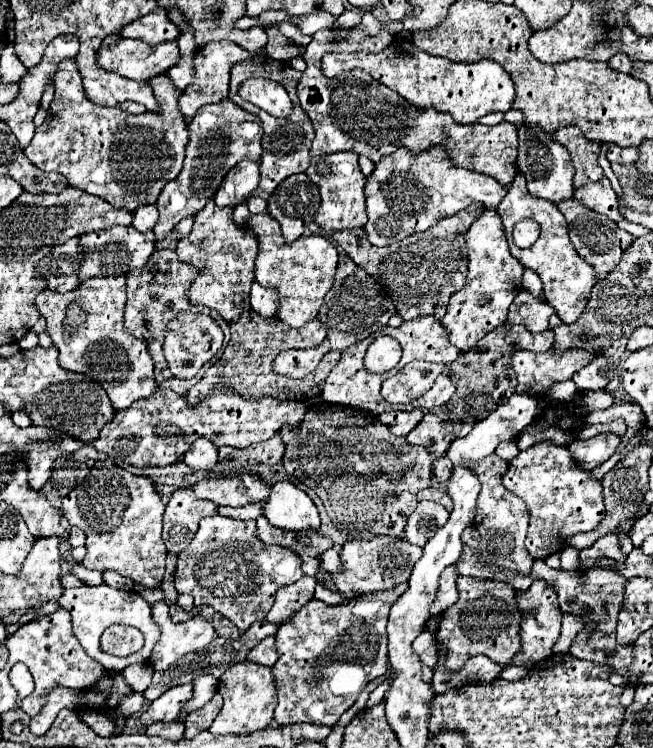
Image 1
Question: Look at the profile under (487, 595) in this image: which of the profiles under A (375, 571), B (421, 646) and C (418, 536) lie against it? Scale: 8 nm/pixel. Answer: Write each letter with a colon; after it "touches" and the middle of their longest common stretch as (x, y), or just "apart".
A: apart
B: touches (436, 643)
C: apart

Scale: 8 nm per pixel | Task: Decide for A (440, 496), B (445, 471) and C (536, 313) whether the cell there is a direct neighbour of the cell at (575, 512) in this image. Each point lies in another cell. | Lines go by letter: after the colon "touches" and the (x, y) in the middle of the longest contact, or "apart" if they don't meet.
A: apart
B: apart
C: apart

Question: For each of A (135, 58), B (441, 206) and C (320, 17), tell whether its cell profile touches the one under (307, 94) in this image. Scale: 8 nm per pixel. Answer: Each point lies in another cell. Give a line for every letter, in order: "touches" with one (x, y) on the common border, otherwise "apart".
A: apart
B: touches (448, 159)
C: touches (322, 29)

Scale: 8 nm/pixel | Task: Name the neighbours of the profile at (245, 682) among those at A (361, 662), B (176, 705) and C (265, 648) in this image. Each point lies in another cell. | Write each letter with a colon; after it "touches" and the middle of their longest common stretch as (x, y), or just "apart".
A: touches (276, 692)
B: apart
C: touches (258, 664)

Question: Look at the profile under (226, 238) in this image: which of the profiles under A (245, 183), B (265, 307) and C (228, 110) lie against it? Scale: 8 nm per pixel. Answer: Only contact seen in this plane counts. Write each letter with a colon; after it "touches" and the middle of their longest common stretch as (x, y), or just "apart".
A: touches (220, 207)
B: touches (249, 293)
C: touches (202, 208)

